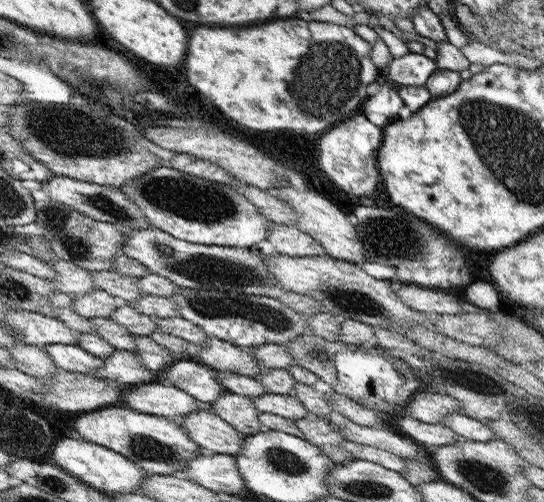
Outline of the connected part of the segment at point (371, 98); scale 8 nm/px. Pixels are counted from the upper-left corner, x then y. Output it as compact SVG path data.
M390 82L378 83L378 92L366 96L360 106L360 113L368 122L382 128L390 121L398 119L398 110L403 105L401 98Z

